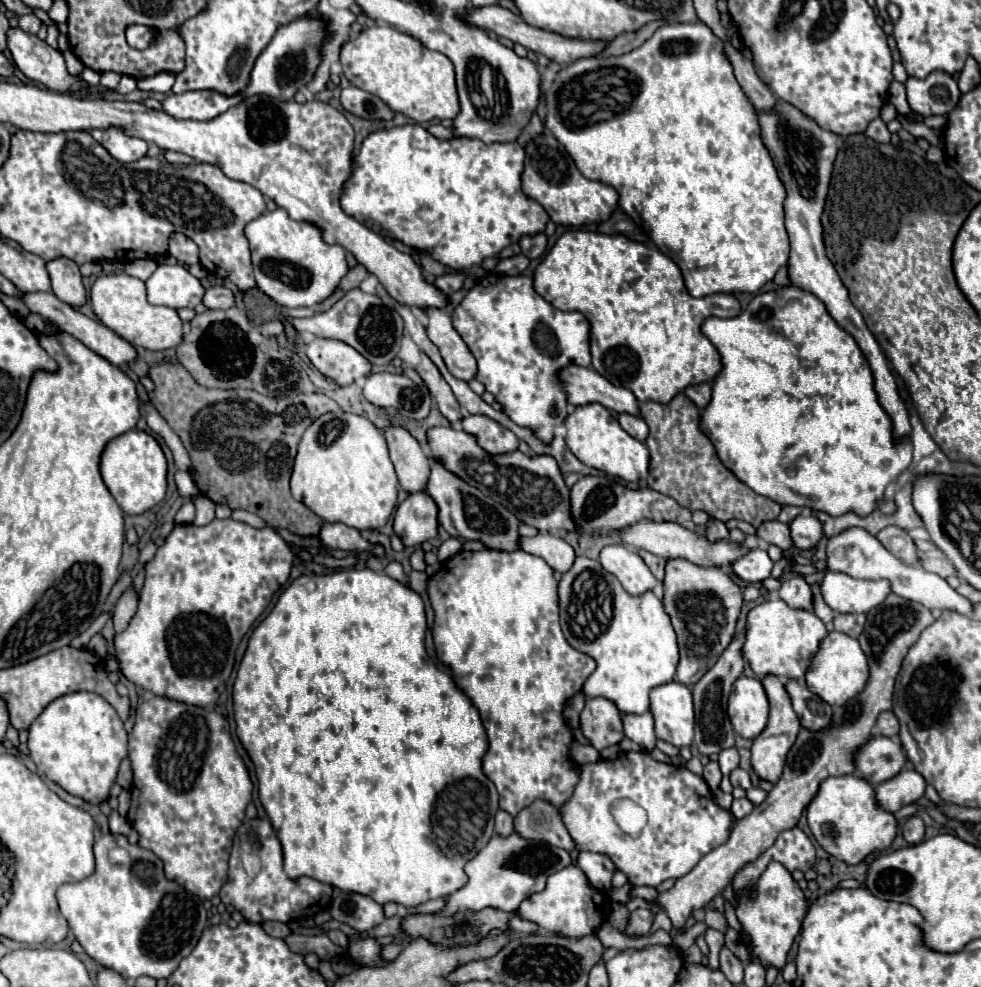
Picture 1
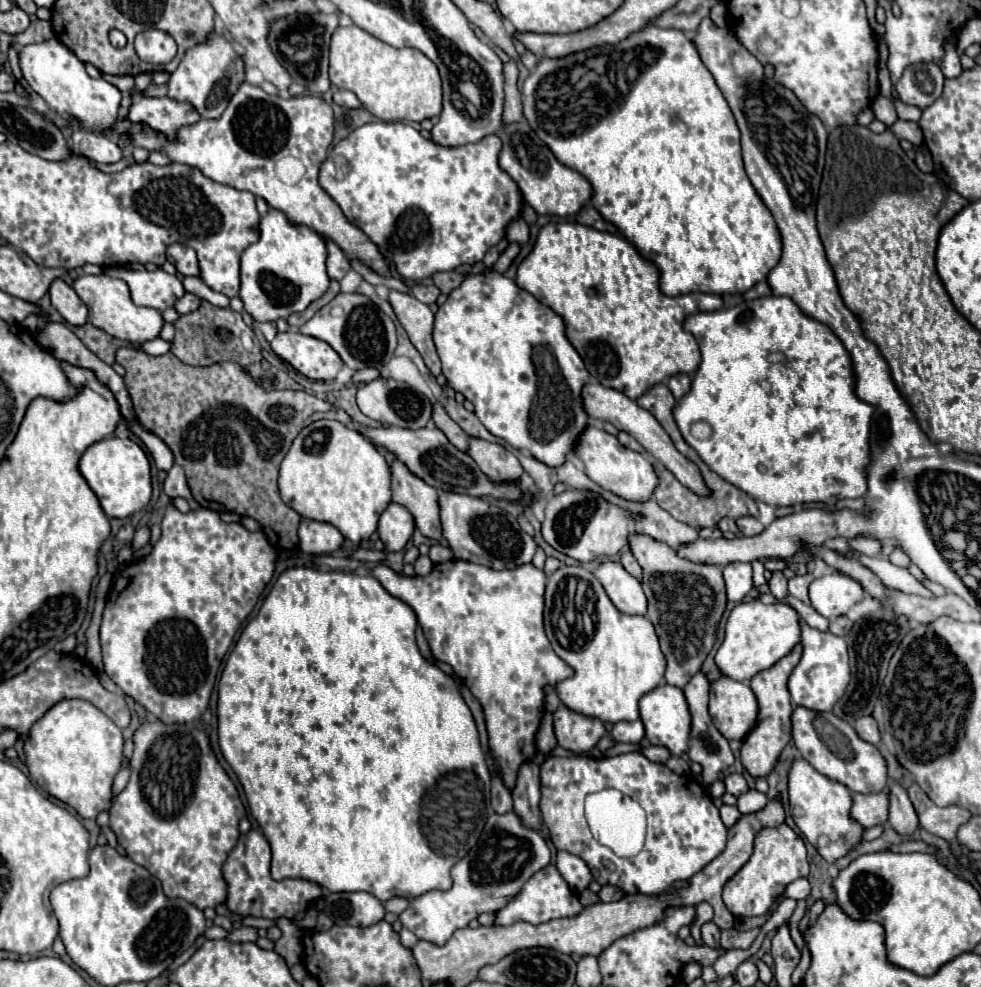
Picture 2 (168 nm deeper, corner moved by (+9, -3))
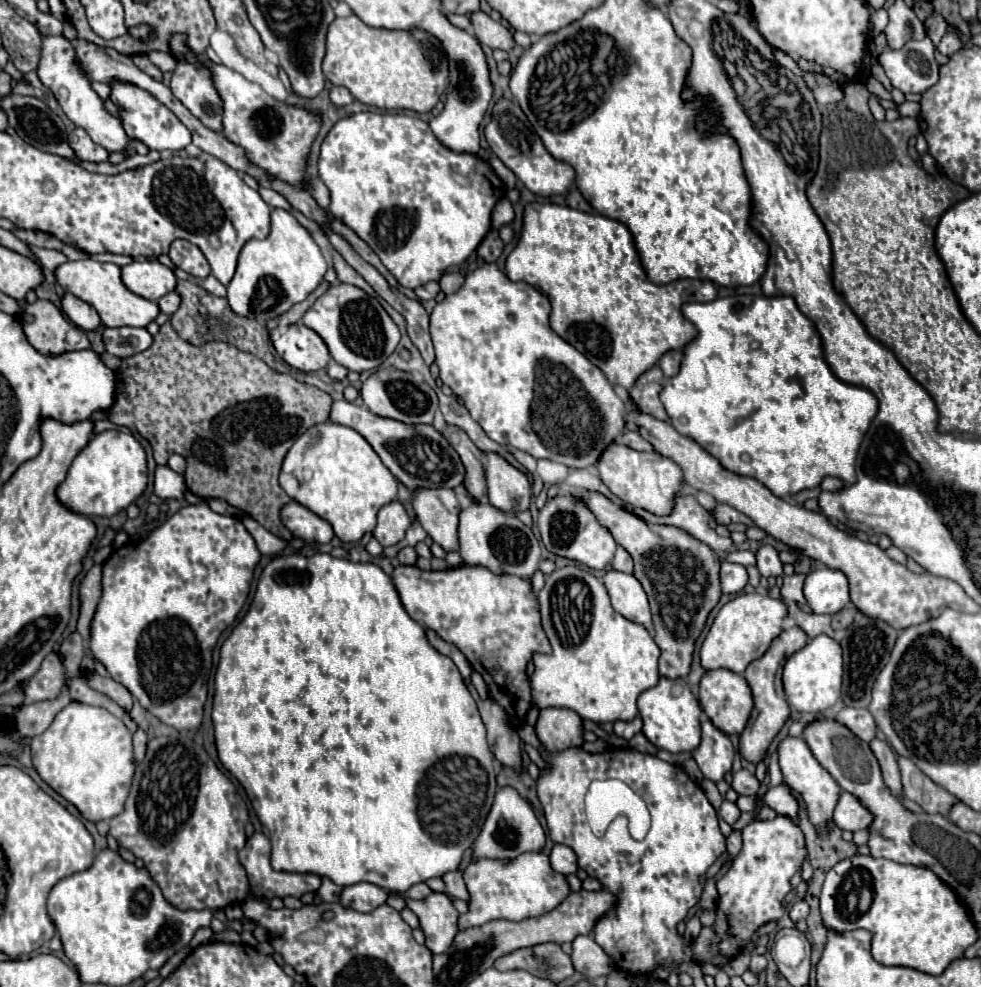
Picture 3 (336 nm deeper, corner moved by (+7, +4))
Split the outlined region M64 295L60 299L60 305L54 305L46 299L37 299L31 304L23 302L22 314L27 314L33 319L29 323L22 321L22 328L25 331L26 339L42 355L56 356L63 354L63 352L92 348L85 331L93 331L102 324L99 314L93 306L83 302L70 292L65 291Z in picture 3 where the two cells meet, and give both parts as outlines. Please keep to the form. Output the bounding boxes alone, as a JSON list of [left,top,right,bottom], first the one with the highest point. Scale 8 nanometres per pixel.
[[60,291,102,331],[22,299,92,356]]

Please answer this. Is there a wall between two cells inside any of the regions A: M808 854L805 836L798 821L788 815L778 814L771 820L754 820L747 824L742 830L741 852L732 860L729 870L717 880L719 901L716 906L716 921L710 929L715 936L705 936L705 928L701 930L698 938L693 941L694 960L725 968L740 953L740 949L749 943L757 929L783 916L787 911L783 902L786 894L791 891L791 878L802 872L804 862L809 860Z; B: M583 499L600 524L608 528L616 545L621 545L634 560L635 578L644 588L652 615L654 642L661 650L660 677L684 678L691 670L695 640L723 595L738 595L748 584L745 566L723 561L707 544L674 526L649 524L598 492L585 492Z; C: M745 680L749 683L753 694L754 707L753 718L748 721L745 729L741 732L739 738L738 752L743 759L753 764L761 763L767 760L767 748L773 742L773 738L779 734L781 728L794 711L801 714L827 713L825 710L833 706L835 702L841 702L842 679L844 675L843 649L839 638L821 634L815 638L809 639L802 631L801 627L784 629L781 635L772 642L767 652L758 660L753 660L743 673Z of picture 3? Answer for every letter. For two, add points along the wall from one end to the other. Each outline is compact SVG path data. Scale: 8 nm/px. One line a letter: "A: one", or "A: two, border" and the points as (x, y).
A: one
B: two, border (722, 560), (719, 569), (722, 593)
C: two, border (810, 639), (784, 662), (781, 671), (784, 694), (792, 711)

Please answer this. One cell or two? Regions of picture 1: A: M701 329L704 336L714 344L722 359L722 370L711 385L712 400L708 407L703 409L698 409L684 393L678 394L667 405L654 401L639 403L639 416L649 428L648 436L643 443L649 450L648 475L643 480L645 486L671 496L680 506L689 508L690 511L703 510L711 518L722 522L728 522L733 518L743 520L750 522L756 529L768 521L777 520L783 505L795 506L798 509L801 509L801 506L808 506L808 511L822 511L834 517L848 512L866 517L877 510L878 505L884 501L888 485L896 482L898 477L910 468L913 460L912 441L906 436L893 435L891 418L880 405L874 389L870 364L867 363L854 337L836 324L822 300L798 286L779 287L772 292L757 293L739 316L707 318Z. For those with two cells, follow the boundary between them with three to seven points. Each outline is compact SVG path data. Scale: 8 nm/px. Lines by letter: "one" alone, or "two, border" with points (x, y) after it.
A: two, border (701, 409), (699, 427), (710, 440), (719, 459), (755, 491), (782, 505)

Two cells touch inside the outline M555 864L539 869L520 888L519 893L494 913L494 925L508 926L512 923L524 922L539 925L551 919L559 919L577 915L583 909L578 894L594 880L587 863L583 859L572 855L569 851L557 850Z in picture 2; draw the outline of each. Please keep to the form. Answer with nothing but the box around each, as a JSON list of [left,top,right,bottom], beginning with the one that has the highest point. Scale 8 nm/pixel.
[[555,850,594,894],[494,864,583,926]]

